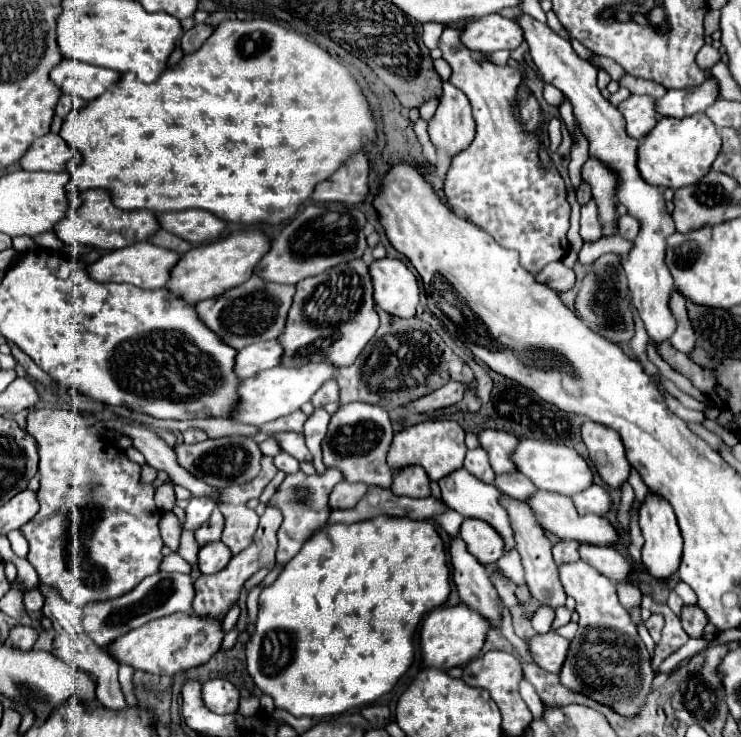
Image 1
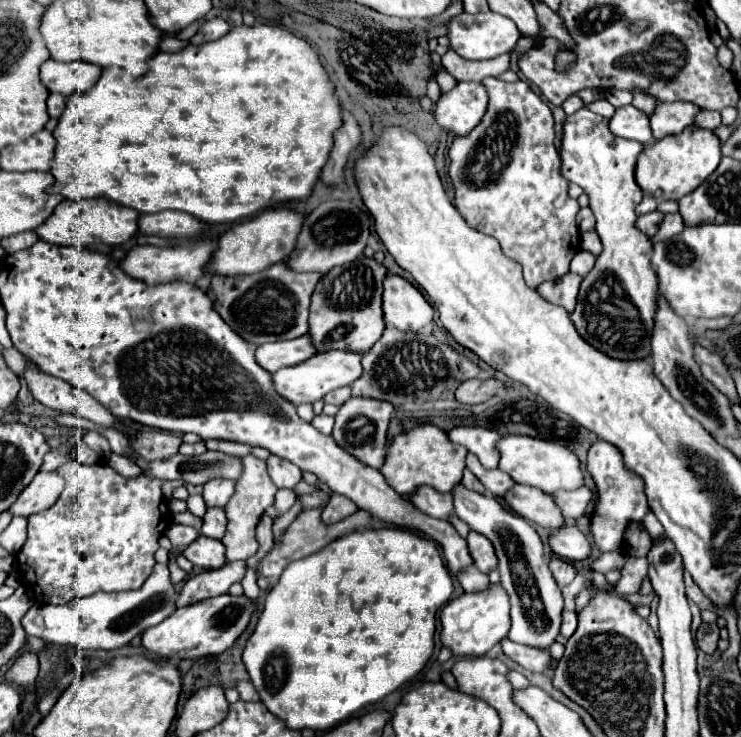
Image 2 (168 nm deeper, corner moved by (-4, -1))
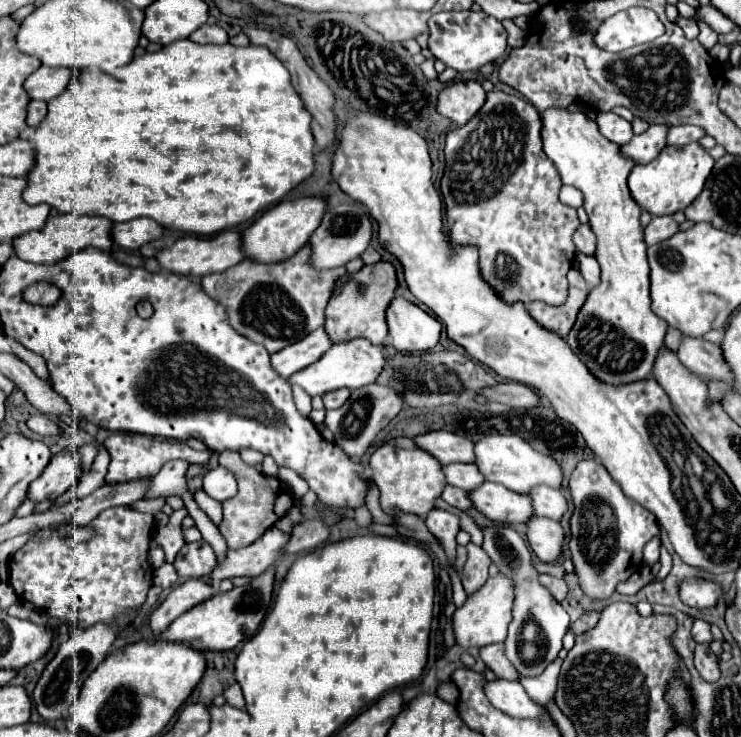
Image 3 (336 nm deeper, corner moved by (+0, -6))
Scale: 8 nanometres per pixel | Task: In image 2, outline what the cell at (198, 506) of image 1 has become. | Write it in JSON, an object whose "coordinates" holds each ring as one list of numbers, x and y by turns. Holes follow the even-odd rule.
{"coordinates":[[211,480,203,486,203,500,207,508,223,508,227,500,233,496,233,480]]}

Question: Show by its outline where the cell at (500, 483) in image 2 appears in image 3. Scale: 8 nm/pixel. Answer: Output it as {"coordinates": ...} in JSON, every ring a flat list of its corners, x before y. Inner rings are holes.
{"coordinates":[[451,463,443,467,447,483,461,489,475,489,483,483,483,475,473,463]]}

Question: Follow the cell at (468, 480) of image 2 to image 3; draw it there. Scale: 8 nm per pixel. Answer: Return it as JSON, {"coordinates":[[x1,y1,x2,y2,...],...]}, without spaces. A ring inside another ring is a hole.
{"coordinates":[[447,485,447,487,443,489,441,499,443,499,445,503,449,503,451,507,461,509,461,511,465,511,465,509,471,507,471,501,469,501,469,497,465,495,465,491,463,491,463,489,457,489,457,487,451,487,451,485]]}

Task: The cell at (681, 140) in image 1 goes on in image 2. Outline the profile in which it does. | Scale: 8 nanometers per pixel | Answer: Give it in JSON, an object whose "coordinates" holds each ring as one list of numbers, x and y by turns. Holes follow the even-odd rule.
{"coordinates":[[689,126,679,134,665,136,665,140,655,140,655,142,647,144,643,148,643,152,639,154,637,168,635,168,635,180,645,194,649,194,657,200,681,200,681,196,685,196,685,194,693,192,697,186,701,186,703,180,719,166,719,162,721,162,721,142,715,136,715,132,707,130,707,128]]}

